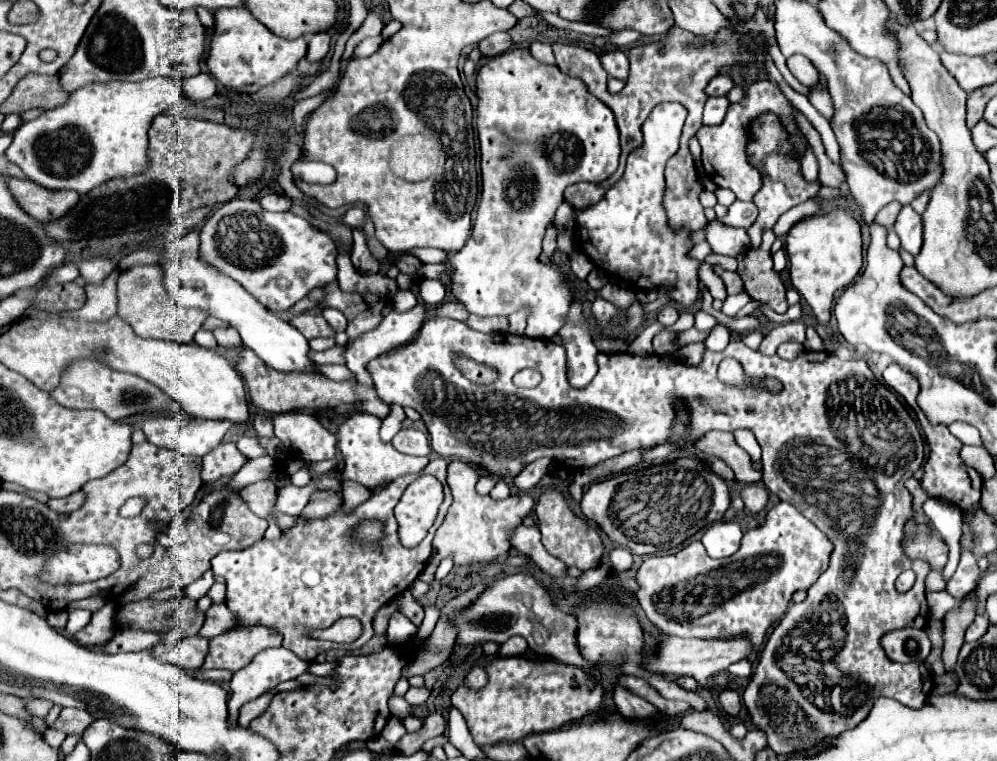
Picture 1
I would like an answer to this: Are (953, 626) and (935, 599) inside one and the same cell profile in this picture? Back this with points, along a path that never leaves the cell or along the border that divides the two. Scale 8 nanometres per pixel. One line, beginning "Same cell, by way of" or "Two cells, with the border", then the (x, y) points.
Two cells, with the border (943, 620), (943, 618), (950, 611), (961, 609), (961, 606), (967, 599)

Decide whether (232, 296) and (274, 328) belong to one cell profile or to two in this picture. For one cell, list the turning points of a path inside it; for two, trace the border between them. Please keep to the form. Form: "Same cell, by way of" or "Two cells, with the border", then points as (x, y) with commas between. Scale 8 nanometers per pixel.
Same cell, by way of (248, 317)

